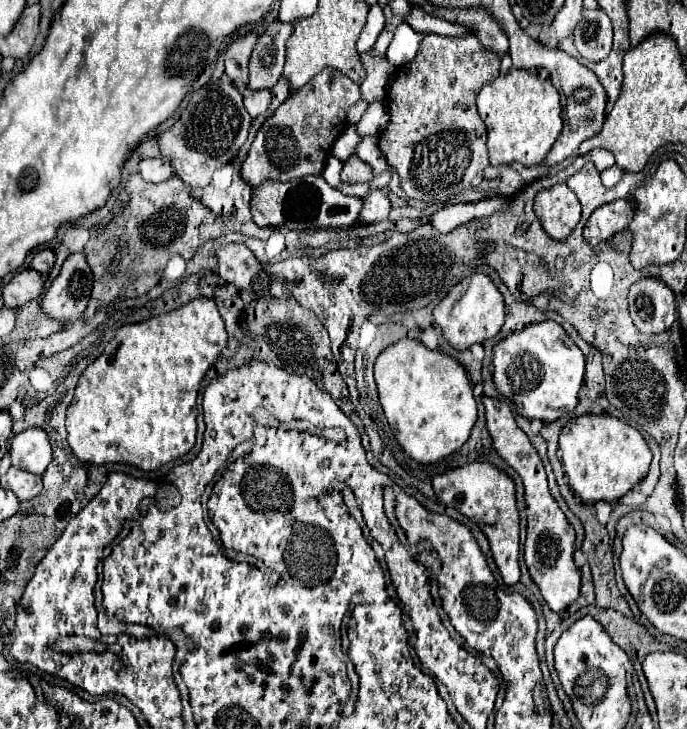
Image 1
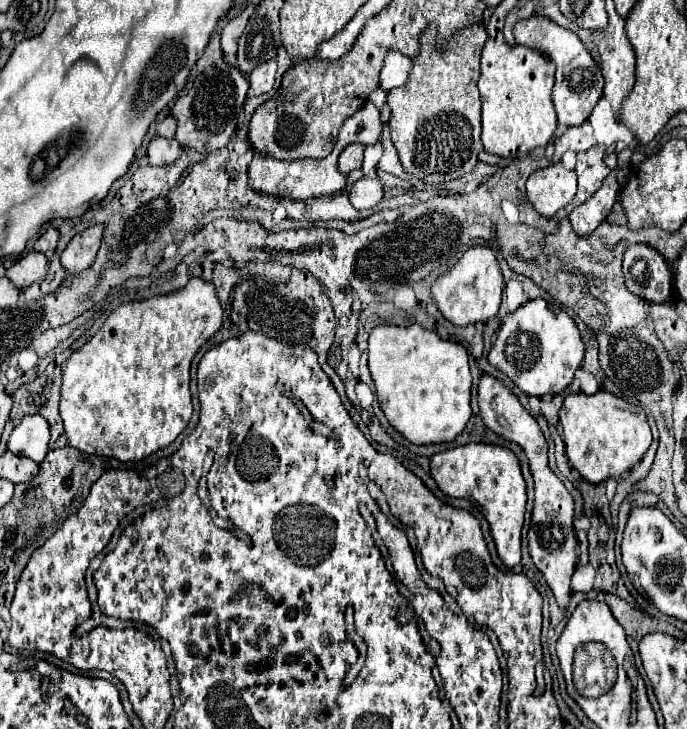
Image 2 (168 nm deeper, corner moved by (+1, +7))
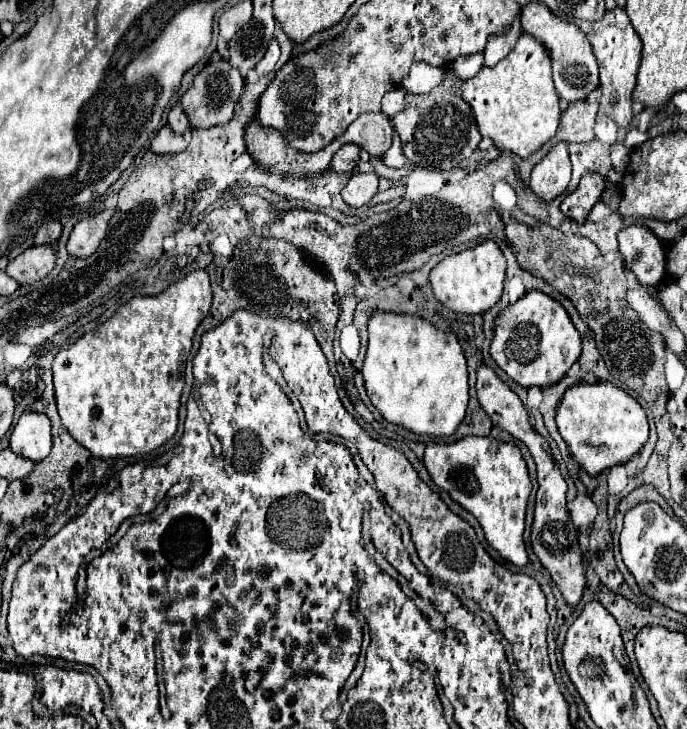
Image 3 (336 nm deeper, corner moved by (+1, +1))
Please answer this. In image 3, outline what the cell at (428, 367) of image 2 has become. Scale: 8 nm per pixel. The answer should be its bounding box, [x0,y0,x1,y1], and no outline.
[362,311,468,437]

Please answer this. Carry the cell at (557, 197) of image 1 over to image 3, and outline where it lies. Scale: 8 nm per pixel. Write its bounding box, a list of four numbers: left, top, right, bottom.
[530,143,572,203]

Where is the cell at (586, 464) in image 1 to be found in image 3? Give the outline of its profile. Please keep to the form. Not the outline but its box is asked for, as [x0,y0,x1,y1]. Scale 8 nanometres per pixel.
[556,383,648,475]

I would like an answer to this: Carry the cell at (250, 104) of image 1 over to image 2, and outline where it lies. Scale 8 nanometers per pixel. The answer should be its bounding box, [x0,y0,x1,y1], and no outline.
[250,59,276,95]

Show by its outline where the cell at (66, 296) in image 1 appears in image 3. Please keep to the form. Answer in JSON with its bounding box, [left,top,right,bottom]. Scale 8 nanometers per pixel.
[68,209,112,259]

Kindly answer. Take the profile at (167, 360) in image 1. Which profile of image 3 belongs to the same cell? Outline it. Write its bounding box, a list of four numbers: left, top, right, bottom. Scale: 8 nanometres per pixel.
[52,269,210,459]

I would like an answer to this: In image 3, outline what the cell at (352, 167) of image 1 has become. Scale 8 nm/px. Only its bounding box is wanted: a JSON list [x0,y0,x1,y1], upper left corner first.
[332,145,360,173]

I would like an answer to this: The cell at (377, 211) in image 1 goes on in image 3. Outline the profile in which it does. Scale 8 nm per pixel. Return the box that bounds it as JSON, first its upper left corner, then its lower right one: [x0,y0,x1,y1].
[344,173,378,209]

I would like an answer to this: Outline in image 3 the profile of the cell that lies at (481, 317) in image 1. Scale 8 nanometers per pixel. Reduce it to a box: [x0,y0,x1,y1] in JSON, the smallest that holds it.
[430,241,506,315]

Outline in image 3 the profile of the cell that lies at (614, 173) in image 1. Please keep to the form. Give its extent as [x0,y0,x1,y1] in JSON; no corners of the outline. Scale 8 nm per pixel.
[624,128,648,150]

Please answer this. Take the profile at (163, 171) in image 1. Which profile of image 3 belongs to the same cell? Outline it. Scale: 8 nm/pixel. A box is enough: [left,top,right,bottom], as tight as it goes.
[150,125,186,155]

